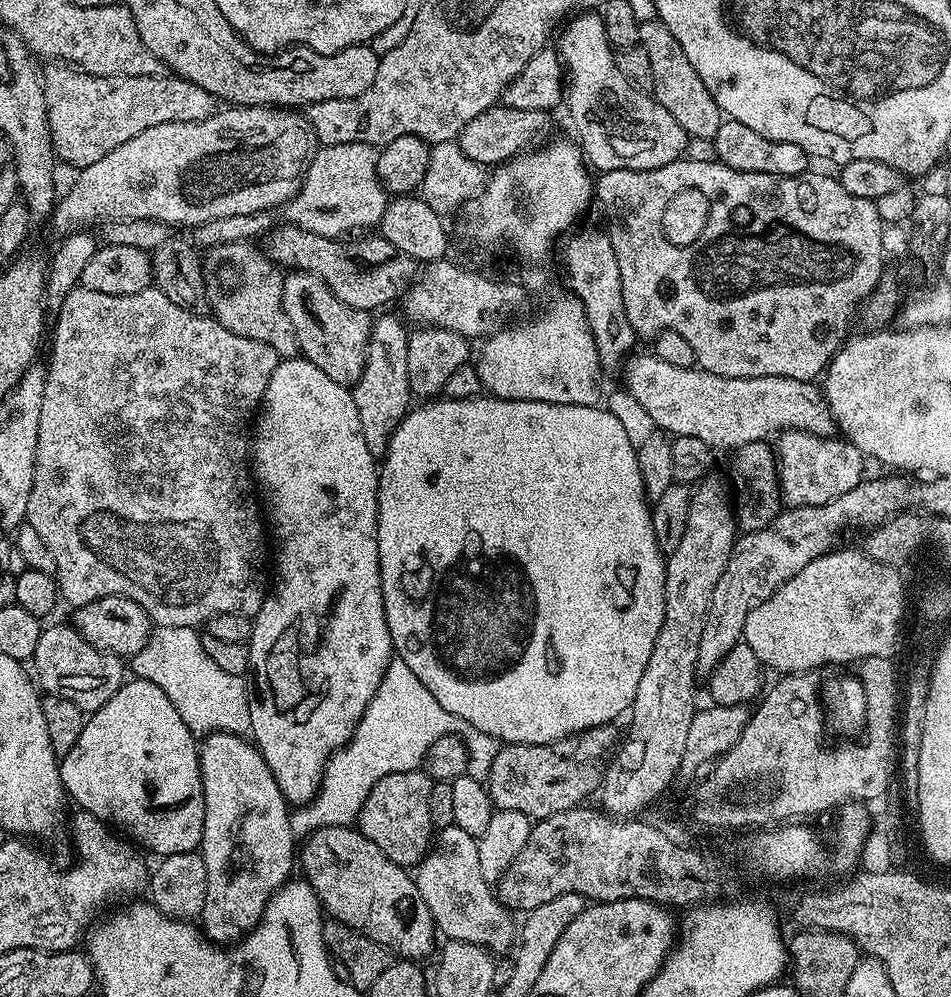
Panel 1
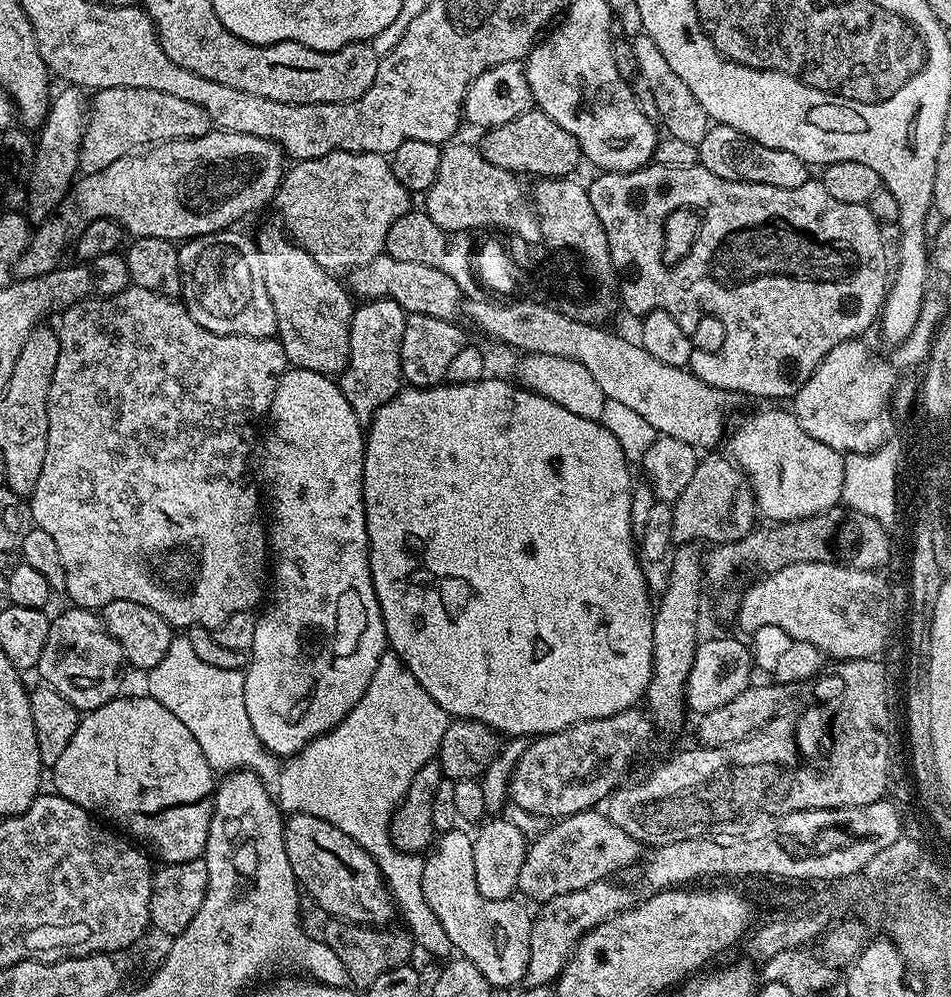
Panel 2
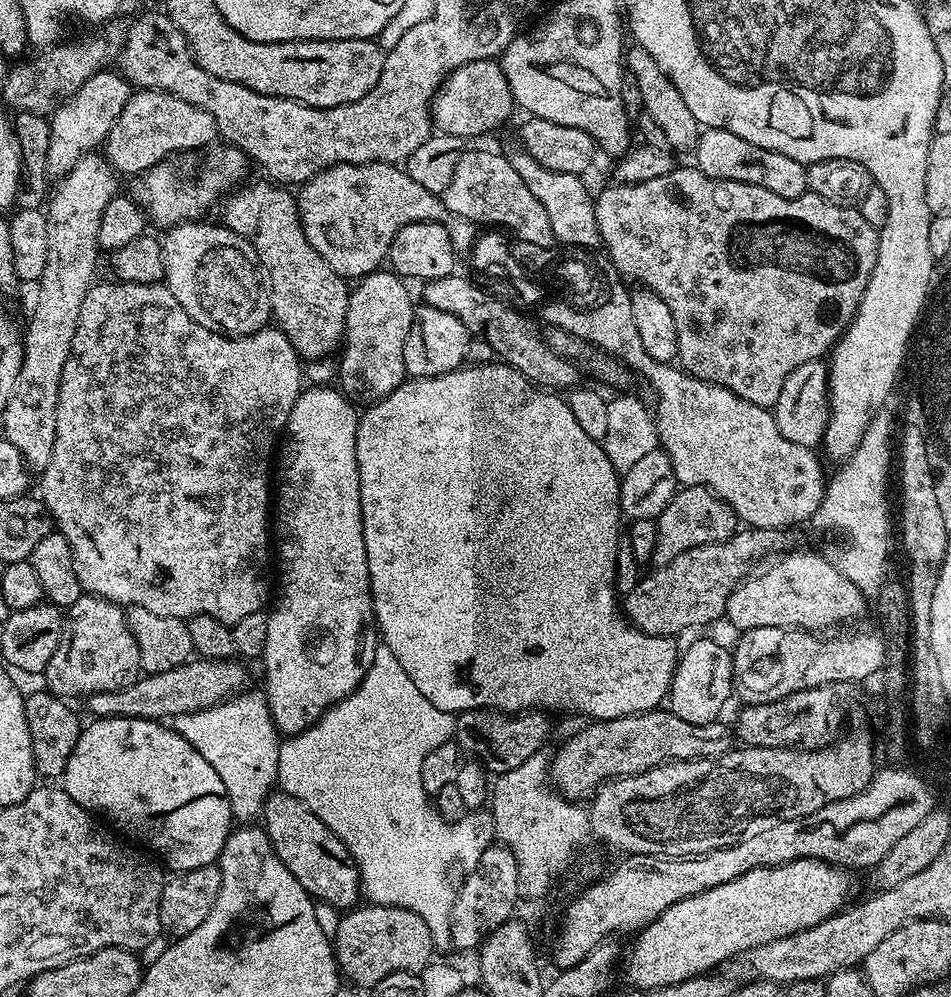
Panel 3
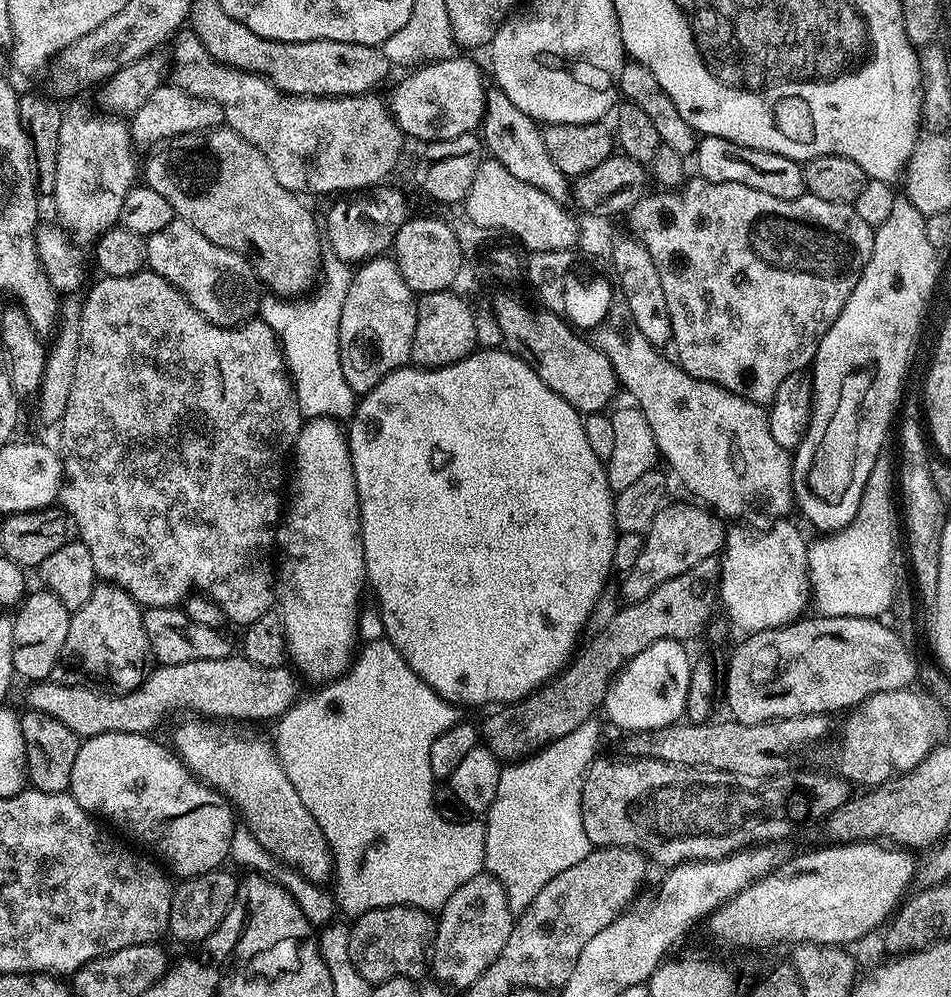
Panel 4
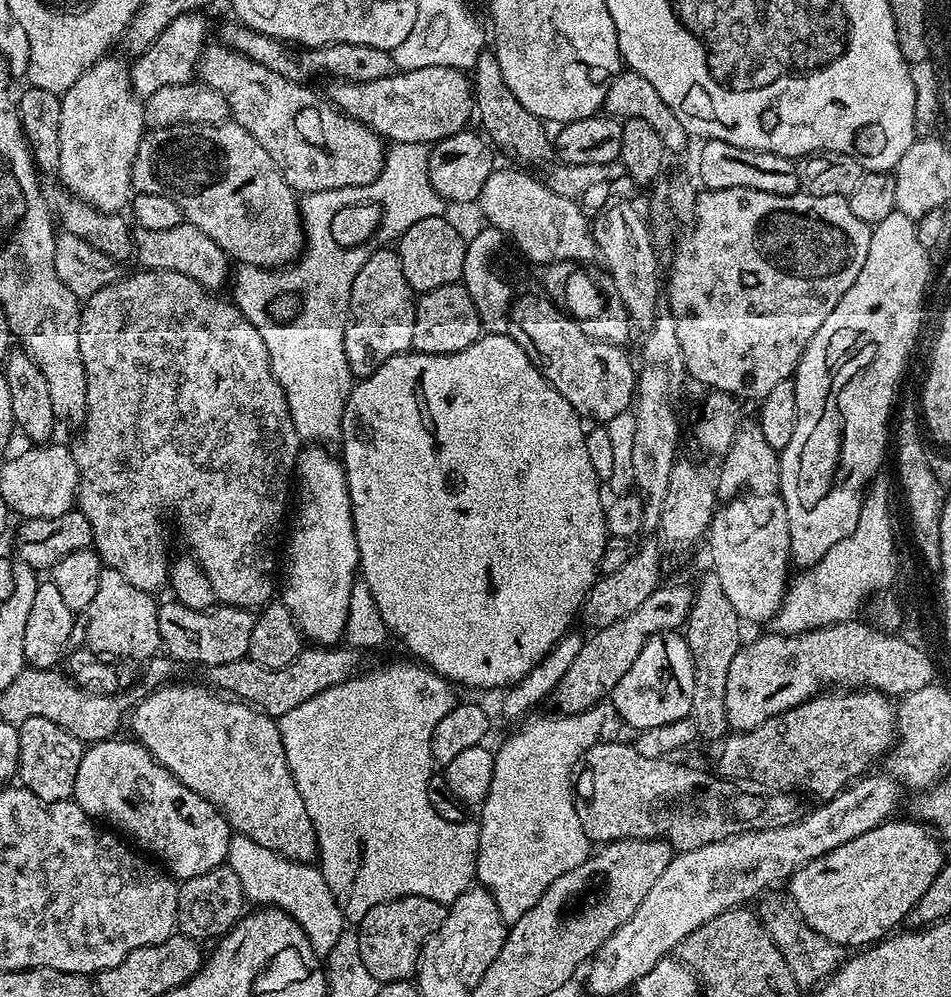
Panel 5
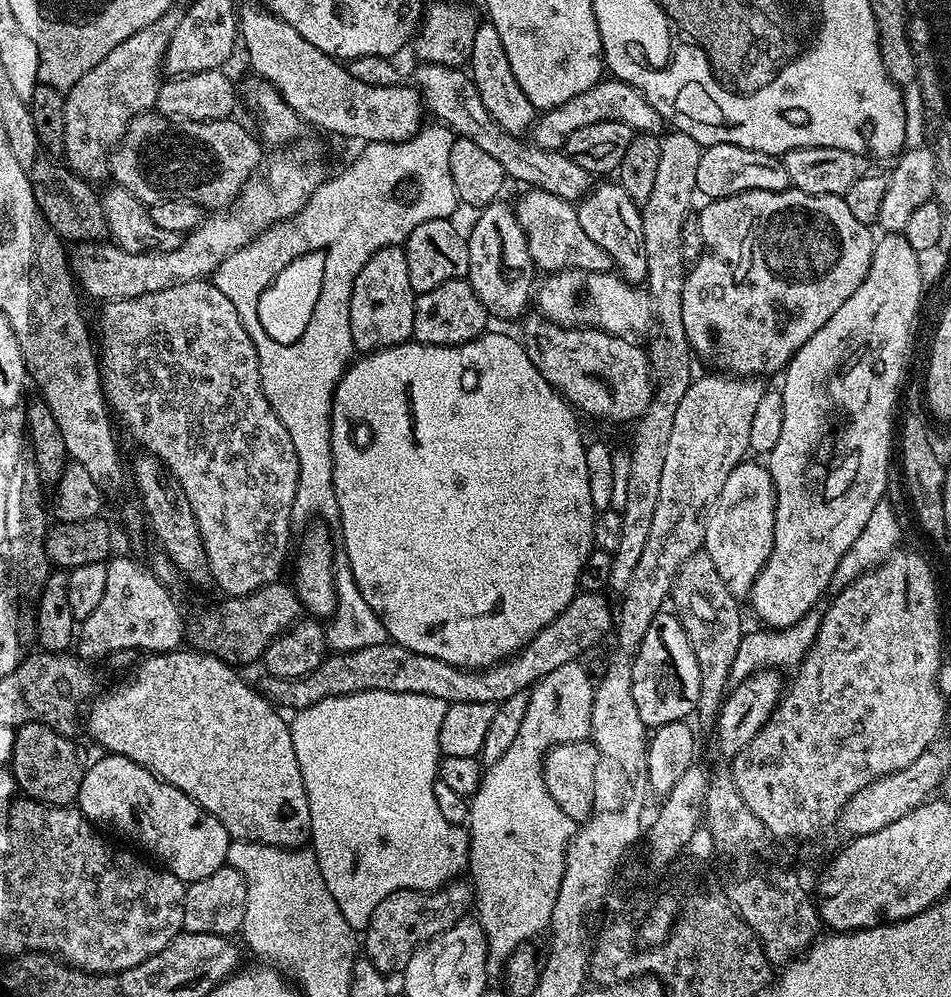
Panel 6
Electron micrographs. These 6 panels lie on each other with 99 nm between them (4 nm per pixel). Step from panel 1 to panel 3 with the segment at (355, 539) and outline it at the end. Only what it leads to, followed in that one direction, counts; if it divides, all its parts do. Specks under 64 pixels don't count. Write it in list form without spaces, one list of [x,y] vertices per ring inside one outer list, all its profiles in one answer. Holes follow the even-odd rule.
[[[308,386],[301,391],[282,444],[284,465],[274,472],[274,536],[280,539],[280,601],[266,626],[262,692],[281,734],[305,732],[332,705],[349,696],[362,682],[378,647],[378,636],[370,623],[372,589],[368,586],[368,555],[362,530],[356,457],[358,412],[352,409],[353,401],[343,391],[333,388]]]

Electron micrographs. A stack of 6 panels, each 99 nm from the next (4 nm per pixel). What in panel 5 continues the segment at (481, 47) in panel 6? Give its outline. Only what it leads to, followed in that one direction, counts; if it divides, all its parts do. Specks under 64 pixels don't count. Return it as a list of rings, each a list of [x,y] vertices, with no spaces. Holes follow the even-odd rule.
[[[484,50],[477,60],[477,64],[471,68],[470,79],[472,81],[472,99],[474,101],[474,112],[484,123],[482,132],[485,137],[497,149],[501,148],[508,156],[513,156],[516,161],[524,166],[536,164],[543,156],[552,156],[554,144],[550,139],[550,132],[546,129],[545,121],[538,119],[514,94],[510,86],[506,86],[506,78],[502,78],[502,66],[498,66],[498,58],[495,51]],[[496,144],[497,145],[496,145]],[[524,163],[524,164],[523,164]]]

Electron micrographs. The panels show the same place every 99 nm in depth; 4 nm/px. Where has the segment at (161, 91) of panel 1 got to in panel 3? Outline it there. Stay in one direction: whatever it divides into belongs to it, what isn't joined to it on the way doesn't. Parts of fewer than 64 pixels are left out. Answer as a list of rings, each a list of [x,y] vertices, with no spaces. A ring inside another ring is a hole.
[[[136,90],[126,102],[126,110],[122,110],[118,122],[114,122],[110,130],[106,159],[117,173],[143,174],[177,154],[192,154],[195,148],[207,149],[217,143],[219,136],[218,122],[214,122],[214,117],[206,110],[190,102],[182,102],[182,98],[174,94]]]

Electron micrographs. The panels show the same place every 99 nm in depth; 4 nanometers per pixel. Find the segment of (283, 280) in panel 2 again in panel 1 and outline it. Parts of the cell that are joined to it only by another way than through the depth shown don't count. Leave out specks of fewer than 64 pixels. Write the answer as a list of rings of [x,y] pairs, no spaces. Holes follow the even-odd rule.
[[[289,271],[284,277],[282,298],[290,324],[294,326],[299,355],[314,362],[314,366],[318,366],[322,374],[334,378],[334,382],[345,386],[356,384],[366,366],[373,317],[367,312],[346,306],[346,302],[339,300],[310,272]]]

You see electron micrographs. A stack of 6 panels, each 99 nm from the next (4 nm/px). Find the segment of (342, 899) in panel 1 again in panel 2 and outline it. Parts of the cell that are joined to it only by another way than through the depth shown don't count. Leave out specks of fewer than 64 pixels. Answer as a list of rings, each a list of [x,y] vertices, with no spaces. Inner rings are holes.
[[[301,812],[289,815],[284,822],[284,841],[286,842],[286,858],[290,858],[290,870],[294,870],[294,878],[299,883],[301,889],[321,908],[324,912],[329,912],[329,917],[337,920],[346,920],[350,924],[366,924],[369,926],[384,926],[388,920],[388,900],[390,904],[390,893],[388,884],[384,880],[383,874],[378,870],[378,866],[374,862],[374,858],[370,858],[370,854],[366,854],[366,850],[362,850],[362,846],[358,846],[358,842],[354,842],[354,838],[350,838],[350,834],[342,834],[342,830],[338,830],[338,826],[330,826],[330,822],[326,822],[322,818],[314,818],[307,816]]]

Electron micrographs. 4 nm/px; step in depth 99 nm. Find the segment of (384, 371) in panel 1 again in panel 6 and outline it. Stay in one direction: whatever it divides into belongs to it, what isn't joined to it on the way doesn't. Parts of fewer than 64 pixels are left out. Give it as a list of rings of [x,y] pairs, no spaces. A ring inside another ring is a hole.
[[[403,247],[383,248],[371,256],[366,266],[358,270],[358,278],[354,278],[354,290],[350,294],[350,334],[355,351],[367,354],[409,343],[414,330],[417,295],[410,286],[410,274],[406,274]]]

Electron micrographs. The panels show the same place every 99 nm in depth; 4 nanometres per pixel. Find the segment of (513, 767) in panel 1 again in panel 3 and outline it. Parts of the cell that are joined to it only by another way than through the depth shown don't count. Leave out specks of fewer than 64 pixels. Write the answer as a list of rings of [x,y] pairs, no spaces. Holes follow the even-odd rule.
[[[671,710],[639,712],[622,718],[588,722],[581,732],[574,733],[557,750],[556,757],[551,757],[547,778],[551,787],[565,799],[584,802],[595,796],[596,789],[607,780],[642,774],[659,764],[671,764],[673,760],[707,760],[731,752],[733,729],[720,723],[685,722]]]

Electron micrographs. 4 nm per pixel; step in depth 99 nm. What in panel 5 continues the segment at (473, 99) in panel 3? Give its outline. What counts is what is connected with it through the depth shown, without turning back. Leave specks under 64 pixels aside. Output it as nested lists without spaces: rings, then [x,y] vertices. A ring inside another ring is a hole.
[[[428,66],[426,69],[397,71],[394,76],[378,78],[375,82],[332,82],[326,92],[327,99],[347,116],[353,116],[368,128],[373,128],[385,141],[392,144],[427,144],[453,136],[469,127],[468,119],[474,116],[472,81],[463,71],[446,66]]]

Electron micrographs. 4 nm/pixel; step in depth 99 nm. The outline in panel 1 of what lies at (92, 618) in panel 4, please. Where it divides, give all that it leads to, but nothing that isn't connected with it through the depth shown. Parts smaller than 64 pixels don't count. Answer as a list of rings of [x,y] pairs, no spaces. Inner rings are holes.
[[[68,622],[52,624],[49,628],[47,625],[41,631],[30,664],[36,667],[35,679],[47,695],[70,698],[70,702],[86,714],[97,712],[126,680],[120,665],[123,664],[121,657],[90,646],[90,642],[86,642],[86,638],[82,638],[82,634]]]

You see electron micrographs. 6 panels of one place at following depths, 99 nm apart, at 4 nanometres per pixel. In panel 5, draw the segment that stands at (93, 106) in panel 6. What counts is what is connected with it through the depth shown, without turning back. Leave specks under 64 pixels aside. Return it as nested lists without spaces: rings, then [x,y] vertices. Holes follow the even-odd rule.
[[[105,58],[92,64],[60,96],[62,118],[58,142],[62,142],[59,183],[82,202],[103,212],[120,212],[133,195],[132,167],[140,137],[146,131],[144,105],[132,88],[129,65]]]

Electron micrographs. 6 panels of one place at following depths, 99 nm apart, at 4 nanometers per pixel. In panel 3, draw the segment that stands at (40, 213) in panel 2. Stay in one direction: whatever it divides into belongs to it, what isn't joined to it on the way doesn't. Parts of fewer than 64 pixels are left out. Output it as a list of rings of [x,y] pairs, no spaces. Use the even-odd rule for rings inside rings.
[[[105,70],[82,82],[82,90],[75,92],[57,112],[51,113],[50,154],[46,154],[49,177],[66,175],[83,156],[95,153],[99,149],[96,147],[107,141],[114,122],[118,122],[122,110],[126,110],[126,102],[133,91],[132,85],[119,71]]]

